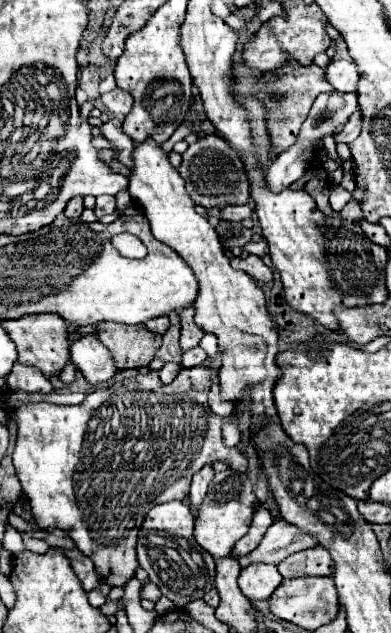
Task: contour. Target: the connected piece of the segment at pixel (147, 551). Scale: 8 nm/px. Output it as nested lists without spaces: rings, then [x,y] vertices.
[[[165,502],[145,516],[139,528],[137,558],[139,566],[149,574],[149,580],[159,586],[177,608],[183,608],[191,600],[199,600],[213,588],[215,580],[215,558],[205,552],[193,538],[193,514],[187,502]]]

